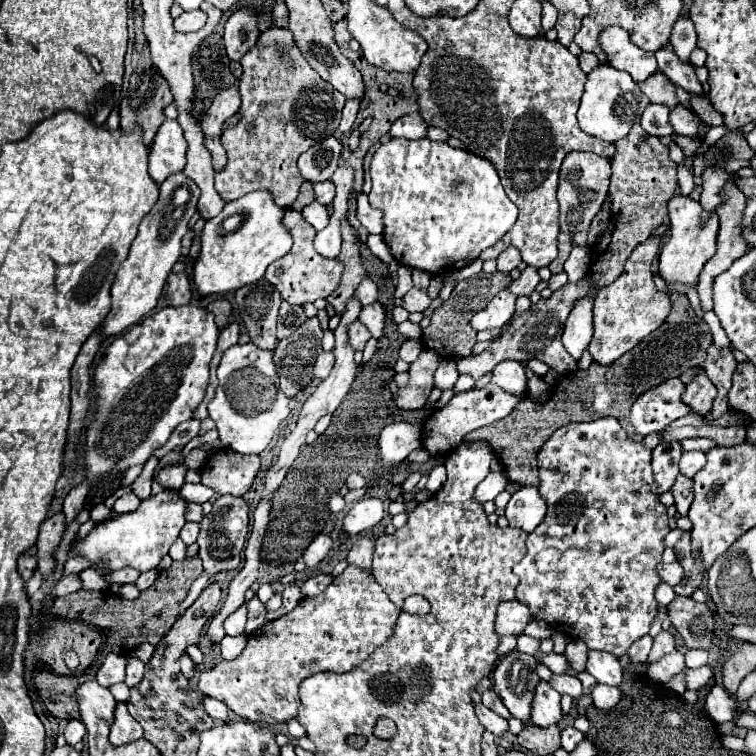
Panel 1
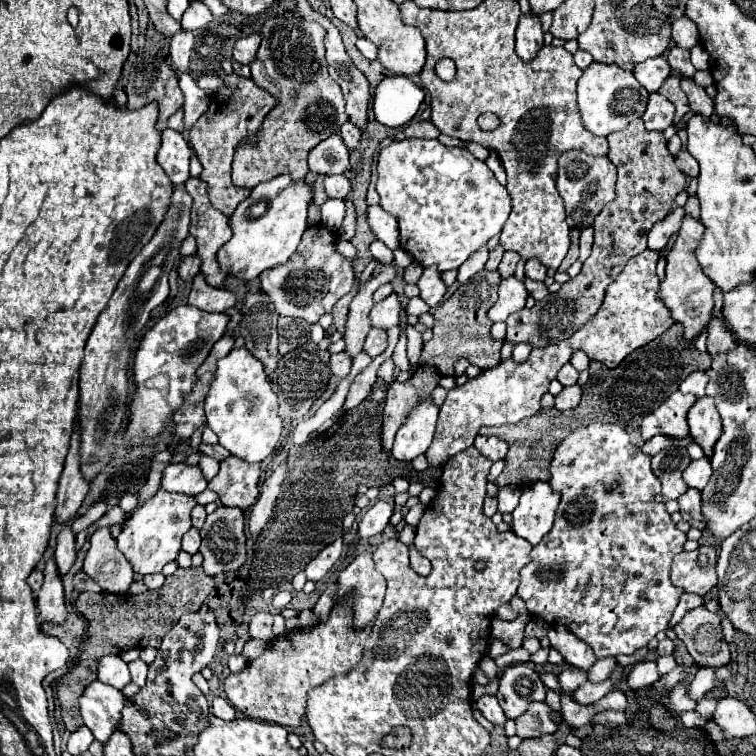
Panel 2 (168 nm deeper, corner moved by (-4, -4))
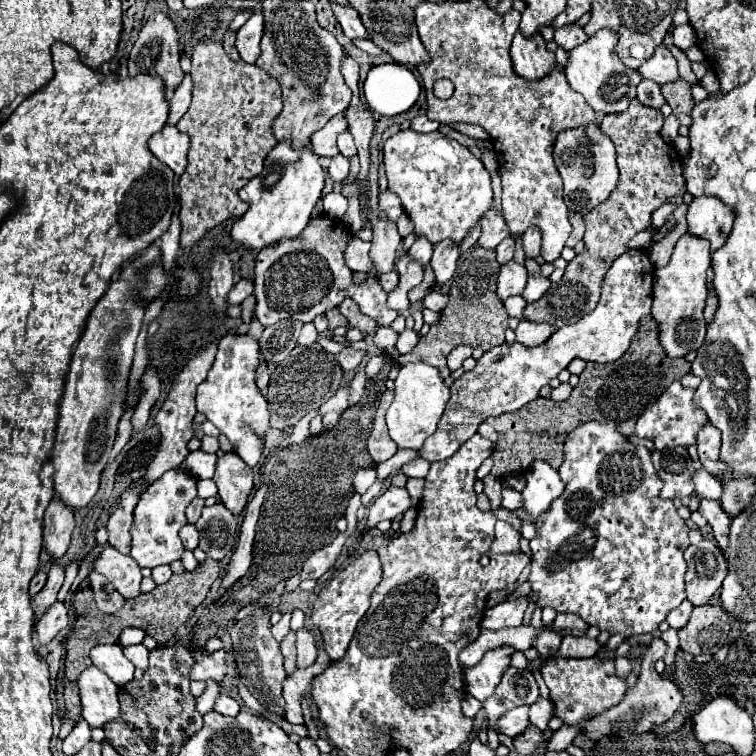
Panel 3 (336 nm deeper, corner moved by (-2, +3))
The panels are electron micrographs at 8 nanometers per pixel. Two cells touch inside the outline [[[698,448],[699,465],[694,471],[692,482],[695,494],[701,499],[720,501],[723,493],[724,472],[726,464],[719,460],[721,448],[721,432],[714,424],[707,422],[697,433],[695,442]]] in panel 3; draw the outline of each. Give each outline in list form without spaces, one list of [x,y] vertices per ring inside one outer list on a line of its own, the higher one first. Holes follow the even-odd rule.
[[[707,422],[697,433],[695,442],[698,448],[699,466],[711,472],[716,479],[723,481],[722,476],[727,470],[726,464],[719,460],[721,448],[721,432],[714,424]]]
[[[697,466],[692,476],[695,486],[695,494],[700,495],[701,499],[720,501],[723,493],[723,481],[716,479],[711,472],[705,471],[704,467]]]

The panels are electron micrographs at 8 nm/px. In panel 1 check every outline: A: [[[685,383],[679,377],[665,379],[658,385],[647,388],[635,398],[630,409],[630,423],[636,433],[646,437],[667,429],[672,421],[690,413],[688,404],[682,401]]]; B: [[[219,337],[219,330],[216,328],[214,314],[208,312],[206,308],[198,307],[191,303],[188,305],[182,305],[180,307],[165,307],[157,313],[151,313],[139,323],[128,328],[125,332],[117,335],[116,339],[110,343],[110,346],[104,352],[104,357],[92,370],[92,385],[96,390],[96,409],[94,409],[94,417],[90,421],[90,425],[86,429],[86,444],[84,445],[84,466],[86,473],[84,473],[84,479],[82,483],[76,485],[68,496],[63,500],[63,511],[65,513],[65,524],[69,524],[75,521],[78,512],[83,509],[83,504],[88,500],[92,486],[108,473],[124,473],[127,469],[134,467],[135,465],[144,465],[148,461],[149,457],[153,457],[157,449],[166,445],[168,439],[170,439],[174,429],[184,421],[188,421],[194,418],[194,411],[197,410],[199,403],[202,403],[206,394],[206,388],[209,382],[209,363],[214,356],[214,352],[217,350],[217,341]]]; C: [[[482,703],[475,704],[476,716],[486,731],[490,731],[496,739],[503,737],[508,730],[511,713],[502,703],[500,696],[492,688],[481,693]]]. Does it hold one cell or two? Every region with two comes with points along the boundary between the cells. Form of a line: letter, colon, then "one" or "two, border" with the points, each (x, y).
A: one
B: one
C: two, border (482, 702), (485, 706), (506, 719)

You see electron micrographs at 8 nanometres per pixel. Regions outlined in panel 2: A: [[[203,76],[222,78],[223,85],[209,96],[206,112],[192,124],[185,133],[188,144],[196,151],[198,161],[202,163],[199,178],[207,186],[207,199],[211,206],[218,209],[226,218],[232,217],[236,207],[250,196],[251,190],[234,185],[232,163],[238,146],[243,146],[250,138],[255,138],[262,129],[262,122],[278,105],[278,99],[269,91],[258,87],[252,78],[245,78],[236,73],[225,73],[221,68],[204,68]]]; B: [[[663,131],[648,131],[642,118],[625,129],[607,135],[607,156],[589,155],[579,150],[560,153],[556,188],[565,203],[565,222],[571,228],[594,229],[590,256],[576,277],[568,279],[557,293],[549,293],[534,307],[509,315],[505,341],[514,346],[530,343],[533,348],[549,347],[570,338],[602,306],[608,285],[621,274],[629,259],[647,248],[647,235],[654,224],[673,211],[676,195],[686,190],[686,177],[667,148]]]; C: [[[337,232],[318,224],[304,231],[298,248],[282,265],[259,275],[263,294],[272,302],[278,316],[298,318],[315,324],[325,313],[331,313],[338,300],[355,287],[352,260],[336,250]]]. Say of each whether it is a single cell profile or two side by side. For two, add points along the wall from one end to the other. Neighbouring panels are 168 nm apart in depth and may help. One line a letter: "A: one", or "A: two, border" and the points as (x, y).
A: one
B: two, border (607, 156), (616, 168), (616, 196), (594, 217), (591, 225)
C: one

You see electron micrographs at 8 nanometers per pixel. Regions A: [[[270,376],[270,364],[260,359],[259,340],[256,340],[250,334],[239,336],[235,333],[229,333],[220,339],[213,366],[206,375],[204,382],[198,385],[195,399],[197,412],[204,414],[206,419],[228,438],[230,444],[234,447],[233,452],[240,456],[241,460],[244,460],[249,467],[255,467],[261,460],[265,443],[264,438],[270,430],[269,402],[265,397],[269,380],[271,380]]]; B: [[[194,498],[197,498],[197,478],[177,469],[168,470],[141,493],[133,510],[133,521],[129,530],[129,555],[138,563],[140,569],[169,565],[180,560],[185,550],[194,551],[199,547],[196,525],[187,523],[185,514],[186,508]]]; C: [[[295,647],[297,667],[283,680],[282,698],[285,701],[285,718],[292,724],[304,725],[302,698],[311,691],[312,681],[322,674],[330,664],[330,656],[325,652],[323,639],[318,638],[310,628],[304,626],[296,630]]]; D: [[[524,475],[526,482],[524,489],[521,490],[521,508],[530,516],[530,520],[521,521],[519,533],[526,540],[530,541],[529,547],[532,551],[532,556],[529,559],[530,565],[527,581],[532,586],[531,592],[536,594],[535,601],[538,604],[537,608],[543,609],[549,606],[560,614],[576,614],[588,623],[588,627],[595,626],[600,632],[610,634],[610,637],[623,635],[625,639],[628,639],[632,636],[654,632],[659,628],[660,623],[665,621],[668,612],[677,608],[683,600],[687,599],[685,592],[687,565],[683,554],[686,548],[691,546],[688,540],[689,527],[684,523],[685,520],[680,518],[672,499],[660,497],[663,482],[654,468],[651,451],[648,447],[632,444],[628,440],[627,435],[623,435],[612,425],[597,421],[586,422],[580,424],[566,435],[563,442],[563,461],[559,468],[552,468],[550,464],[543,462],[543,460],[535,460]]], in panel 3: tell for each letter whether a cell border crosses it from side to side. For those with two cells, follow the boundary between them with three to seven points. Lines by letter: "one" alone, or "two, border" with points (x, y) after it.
A: two, border (260, 359), (254, 374), (257, 388), (264, 395)
B: two, border (187, 523), (178, 531), (181, 544), (185, 549)
C: two, border (317, 640), (315, 660), (305, 667), (296, 667)
D: two, border (557, 469), (559, 477), (564, 484), (563, 490), (538, 519), (536, 533), (529, 540)

